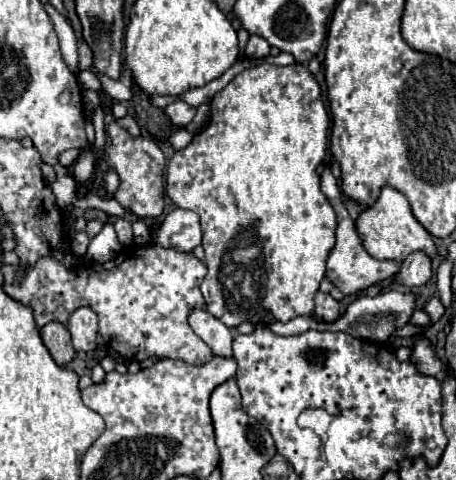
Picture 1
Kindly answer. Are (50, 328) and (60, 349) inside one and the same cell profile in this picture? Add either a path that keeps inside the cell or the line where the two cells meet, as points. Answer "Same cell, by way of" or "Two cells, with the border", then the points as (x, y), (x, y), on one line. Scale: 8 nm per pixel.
Same cell, by way of (50, 339)

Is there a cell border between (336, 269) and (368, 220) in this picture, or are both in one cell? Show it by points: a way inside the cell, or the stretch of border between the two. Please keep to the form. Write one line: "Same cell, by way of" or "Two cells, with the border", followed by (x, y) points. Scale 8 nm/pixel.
Two cells, with the border (356, 221), (358, 234), (360, 235), (363, 247), (365, 247), (367, 253), (369, 253), (371, 257), (380, 260), (398, 261), (401, 264)

